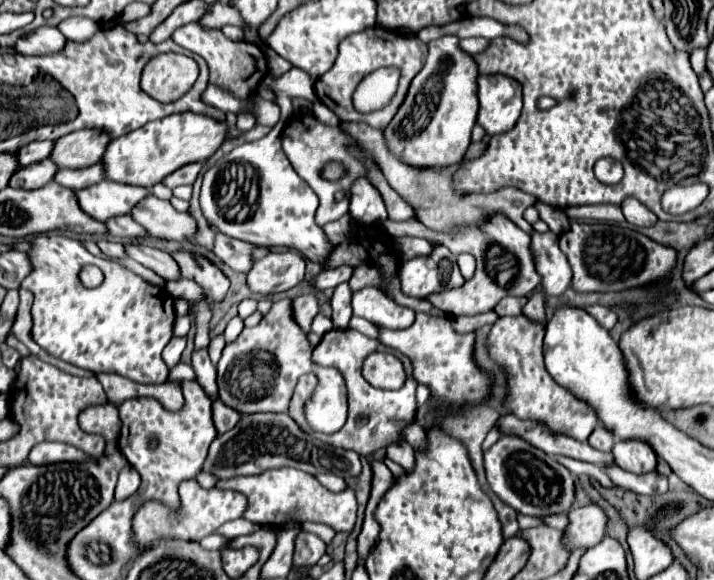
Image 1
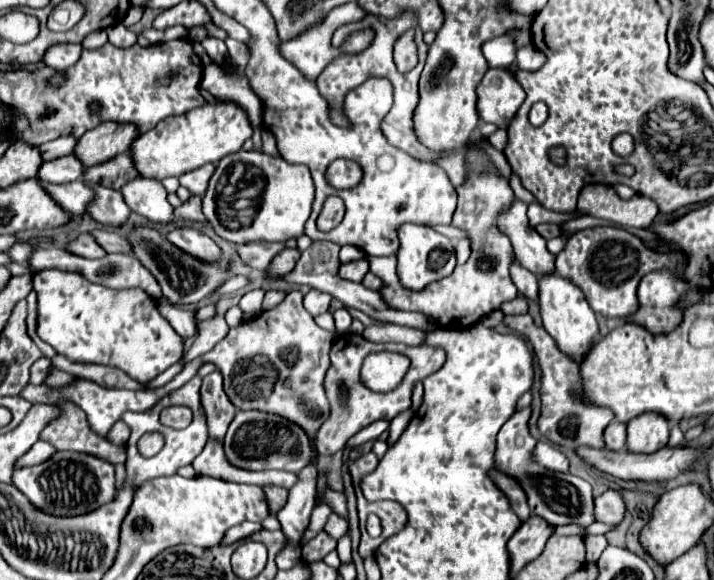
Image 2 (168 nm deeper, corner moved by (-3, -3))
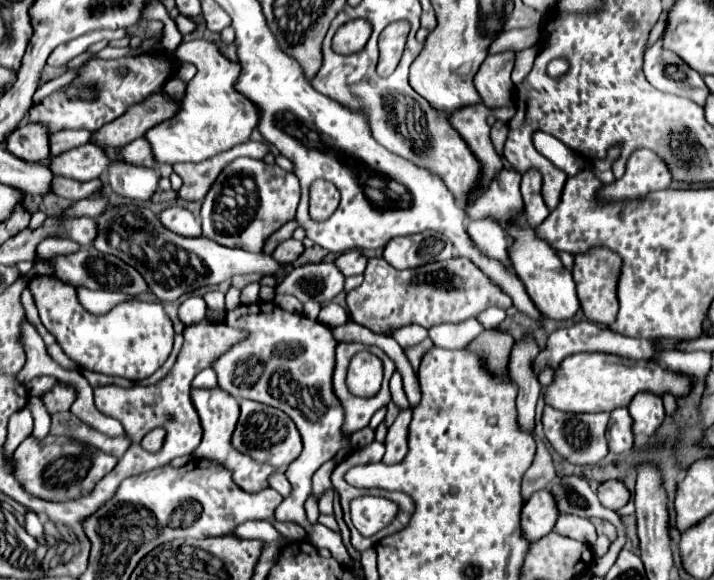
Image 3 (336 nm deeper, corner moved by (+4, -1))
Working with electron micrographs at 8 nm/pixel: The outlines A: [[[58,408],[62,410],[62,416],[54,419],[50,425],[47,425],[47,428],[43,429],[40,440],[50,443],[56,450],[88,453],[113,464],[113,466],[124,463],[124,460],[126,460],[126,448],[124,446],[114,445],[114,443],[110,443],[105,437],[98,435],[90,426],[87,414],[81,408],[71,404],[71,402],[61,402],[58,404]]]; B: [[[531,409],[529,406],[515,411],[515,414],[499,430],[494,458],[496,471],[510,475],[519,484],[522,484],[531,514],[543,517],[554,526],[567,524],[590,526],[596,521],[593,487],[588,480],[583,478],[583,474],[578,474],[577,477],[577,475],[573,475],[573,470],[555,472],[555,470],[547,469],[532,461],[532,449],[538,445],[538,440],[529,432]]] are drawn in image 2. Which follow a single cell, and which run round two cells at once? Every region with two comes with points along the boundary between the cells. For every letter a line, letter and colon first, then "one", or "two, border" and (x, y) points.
A: one
B: one

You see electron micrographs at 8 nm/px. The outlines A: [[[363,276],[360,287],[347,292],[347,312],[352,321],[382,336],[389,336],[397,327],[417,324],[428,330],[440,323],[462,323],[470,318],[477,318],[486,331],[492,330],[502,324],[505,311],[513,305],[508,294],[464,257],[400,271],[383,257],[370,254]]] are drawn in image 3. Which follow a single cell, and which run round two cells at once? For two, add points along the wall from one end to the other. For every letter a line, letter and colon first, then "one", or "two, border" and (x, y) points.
A: two, border (505, 310), (498, 306), (487, 306), (477, 317)

